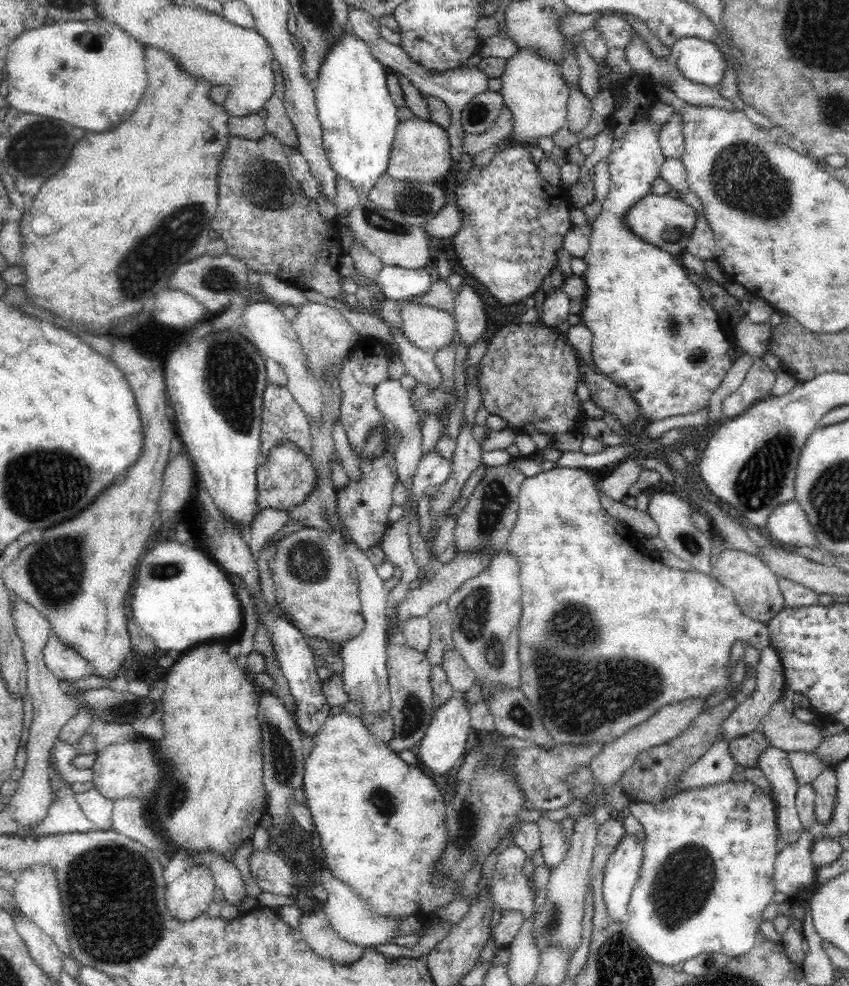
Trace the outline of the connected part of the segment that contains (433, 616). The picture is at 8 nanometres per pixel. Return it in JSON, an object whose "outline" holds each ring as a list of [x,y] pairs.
{"outline":[[[439,602],[428,611],[427,617],[431,622],[431,640],[425,655],[432,665],[441,667],[444,651],[455,648],[452,615],[447,603]]]}

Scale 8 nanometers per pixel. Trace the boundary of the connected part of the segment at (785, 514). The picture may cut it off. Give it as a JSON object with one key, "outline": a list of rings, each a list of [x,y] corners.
{"outline":[[[795,499],[776,507],[768,517],[765,528],[770,536],[787,544],[789,549],[801,546],[820,548],[806,513]]]}

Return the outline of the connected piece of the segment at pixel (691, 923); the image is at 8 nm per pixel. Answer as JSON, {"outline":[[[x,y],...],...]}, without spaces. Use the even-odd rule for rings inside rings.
{"outline":[[[735,777],[728,782],[706,786],[704,788],[690,788],[688,790],[676,793],[666,800],[660,802],[646,803],[642,800],[630,800],[630,812],[642,824],[645,832],[643,842],[643,859],[640,872],[634,883],[630,899],[627,905],[627,919],[625,921],[629,937],[632,938],[646,952],[646,955],[663,966],[672,968],[674,964],[684,964],[704,952],[714,952],[715,954],[724,954],[728,958],[744,955],[749,952],[757,942],[756,934],[762,925],[762,914],[766,906],[773,900],[774,886],[774,868],[777,854],[779,853],[777,837],[777,812],[773,798],[765,793],[761,788],[743,778]]]}

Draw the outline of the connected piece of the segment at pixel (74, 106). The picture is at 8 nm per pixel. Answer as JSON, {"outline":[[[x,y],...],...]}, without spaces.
{"outline":[[[101,18],[90,22],[60,22],[52,26],[28,29],[20,34],[8,52],[9,106],[20,112],[52,117],[72,125],[76,130],[104,132],[120,126],[136,110],[146,88],[145,52],[140,41],[124,29]]]}

